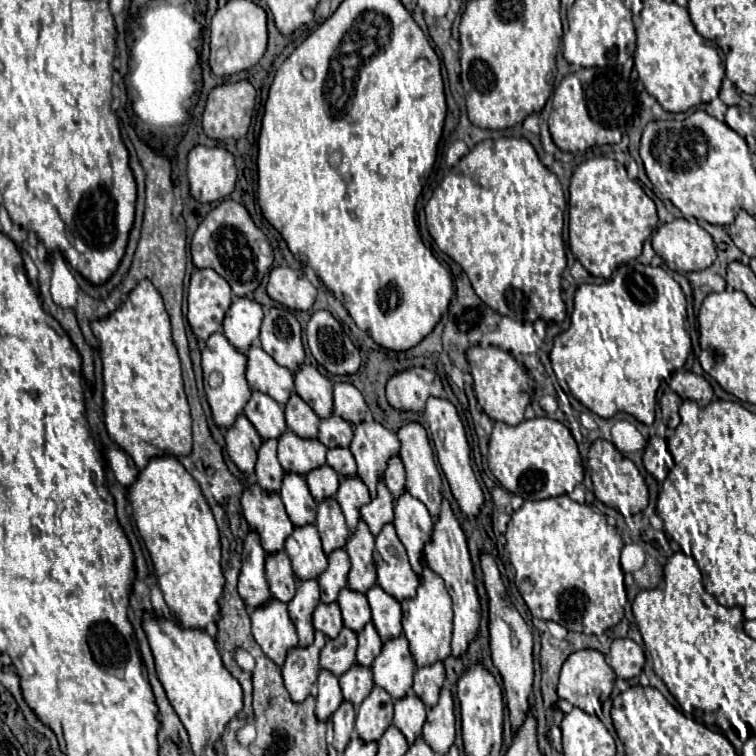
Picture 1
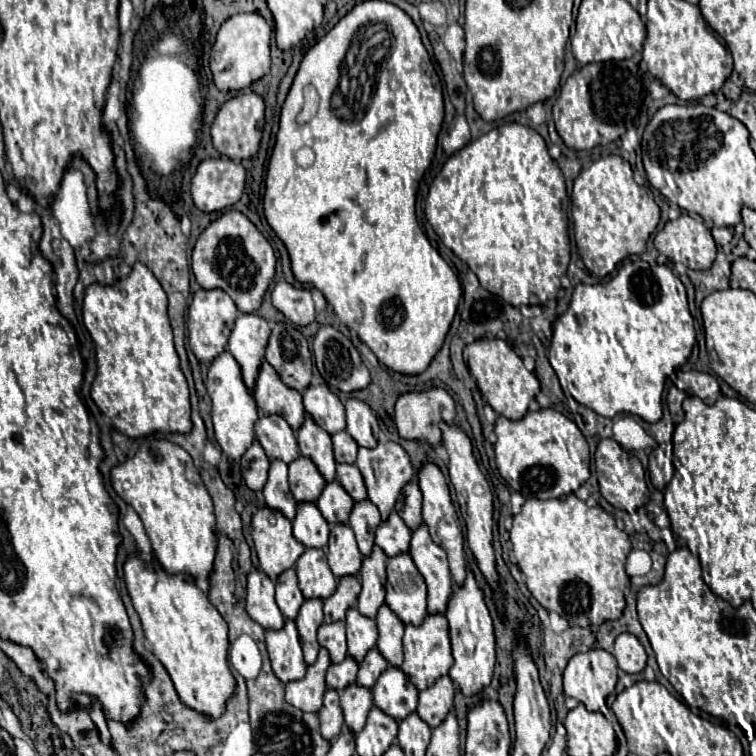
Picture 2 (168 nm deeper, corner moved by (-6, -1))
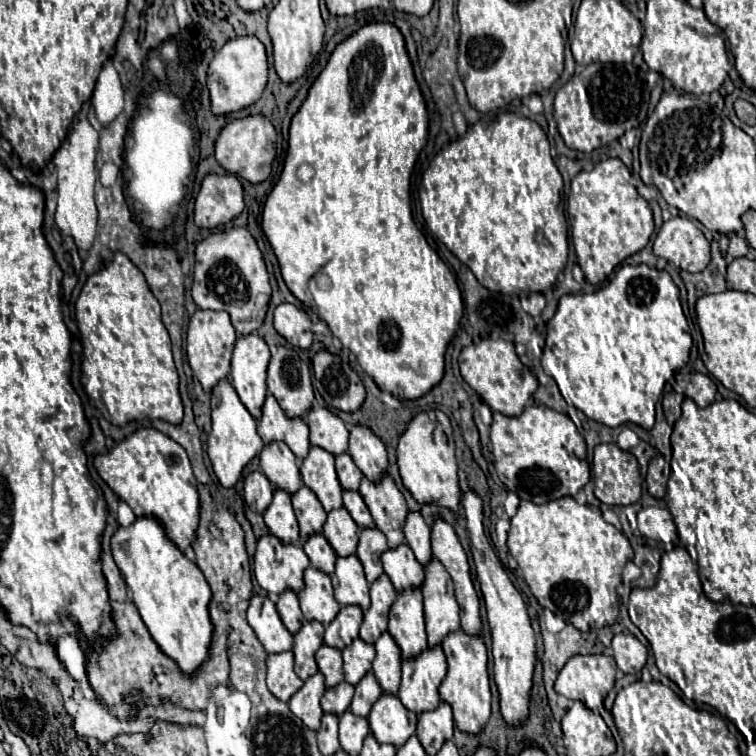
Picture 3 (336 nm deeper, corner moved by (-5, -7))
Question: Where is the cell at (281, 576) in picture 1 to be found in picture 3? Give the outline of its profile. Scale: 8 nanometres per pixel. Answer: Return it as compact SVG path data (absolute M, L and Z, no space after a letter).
M287 589L277 597L277 611L279 611L285 627L289 629L289 633L297 633L301 629L303 613L299 609L299 599L293 591Z

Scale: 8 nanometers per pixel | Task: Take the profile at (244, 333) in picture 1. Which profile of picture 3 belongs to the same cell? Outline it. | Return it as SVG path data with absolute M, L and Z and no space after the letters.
M257 333L237 337L231 359L231 383L241 403L255 419L261 417L261 407L267 395L267 363L269 347Z

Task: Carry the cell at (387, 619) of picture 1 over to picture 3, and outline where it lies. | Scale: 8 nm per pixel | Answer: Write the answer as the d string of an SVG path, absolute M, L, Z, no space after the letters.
M389 631L381 633L381 637L375 641L375 649L377 657L373 661L373 675L381 683L383 691L397 693L401 683L401 649Z

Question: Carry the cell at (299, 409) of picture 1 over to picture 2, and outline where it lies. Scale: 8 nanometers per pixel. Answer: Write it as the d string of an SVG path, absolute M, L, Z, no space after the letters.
M306 417L304 425L298 431L298 447L302 457L310 457L310 461L314 461L326 483L336 479L336 461L332 453L330 435L320 429L310 417Z

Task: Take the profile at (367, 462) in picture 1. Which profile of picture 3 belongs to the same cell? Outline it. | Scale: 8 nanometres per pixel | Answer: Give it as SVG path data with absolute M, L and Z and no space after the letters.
M381 475L377 483L363 477L359 493L367 503L375 525L381 527L381 531L385 533L389 547L397 547L397 543L403 543L405 537L401 535L401 527L409 509L393 477Z

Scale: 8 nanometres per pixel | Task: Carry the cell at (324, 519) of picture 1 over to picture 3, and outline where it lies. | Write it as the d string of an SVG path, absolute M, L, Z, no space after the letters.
M357 555L337 557L331 581L335 589L335 599L341 605L359 605L361 609L369 607L369 583Z

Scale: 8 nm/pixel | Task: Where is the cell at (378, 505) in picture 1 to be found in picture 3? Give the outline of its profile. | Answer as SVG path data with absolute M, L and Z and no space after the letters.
M407 543L387 549L381 555L381 561L397 591L401 591L401 587L421 587L421 563L415 559Z

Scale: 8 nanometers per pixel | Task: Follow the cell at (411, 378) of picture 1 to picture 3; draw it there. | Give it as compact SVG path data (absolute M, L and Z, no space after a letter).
M429 409L415 415L407 423L407 429L399 437L397 463L403 485L413 493L419 503L437 503L449 507L451 511L457 511L457 505L461 501L461 487L455 461L455 441L453 427L443 411Z

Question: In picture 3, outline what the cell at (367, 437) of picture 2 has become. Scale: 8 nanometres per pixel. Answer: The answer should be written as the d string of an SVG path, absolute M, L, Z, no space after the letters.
M353 425L347 451L355 465L369 475L369 479L379 479L387 471L387 451L381 439L365 425Z

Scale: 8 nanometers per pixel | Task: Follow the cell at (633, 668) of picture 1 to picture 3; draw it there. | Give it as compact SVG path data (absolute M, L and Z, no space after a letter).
M619 633L611 643L613 659L623 673L639 673L647 661L647 649L633 635Z

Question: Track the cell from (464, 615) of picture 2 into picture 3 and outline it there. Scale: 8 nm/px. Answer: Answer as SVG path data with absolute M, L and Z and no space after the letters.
M453 631L445 635L441 641L441 647L447 657L447 677L443 679L439 687L439 695L443 701L447 701L453 709L455 725L461 731L467 733L479 733L481 727L487 723L491 709L491 685L489 685L489 673L487 673L487 647L483 643L483 635L467 635L465 631Z

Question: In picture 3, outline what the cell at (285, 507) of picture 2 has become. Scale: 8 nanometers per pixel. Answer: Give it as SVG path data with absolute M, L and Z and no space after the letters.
M275 489L273 501L265 511L265 525L283 543L299 543L299 525L291 507L291 497L285 489Z

